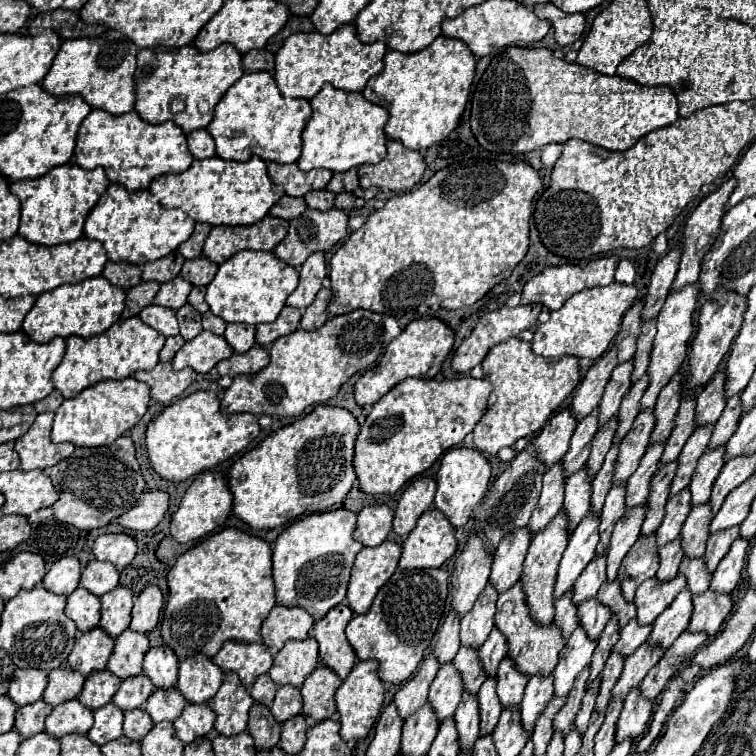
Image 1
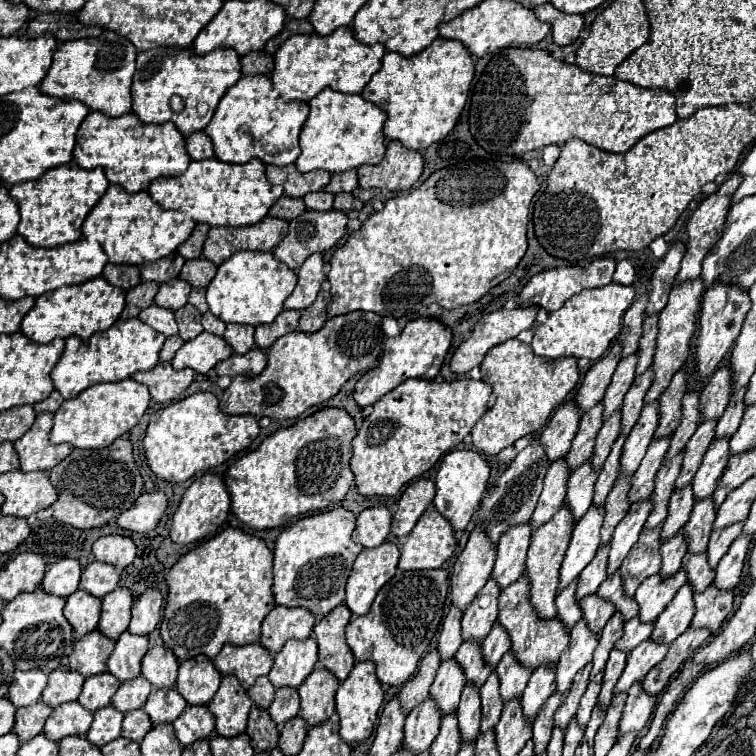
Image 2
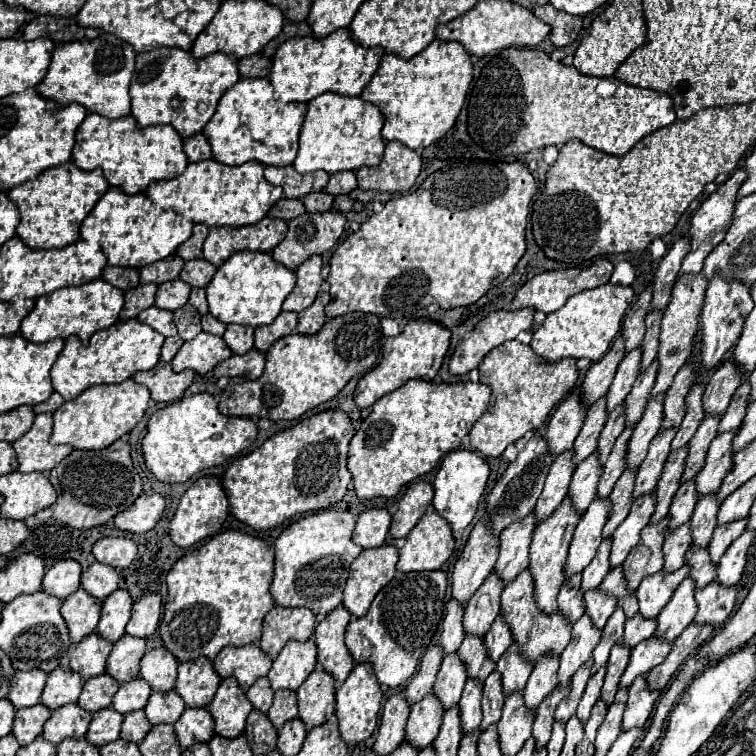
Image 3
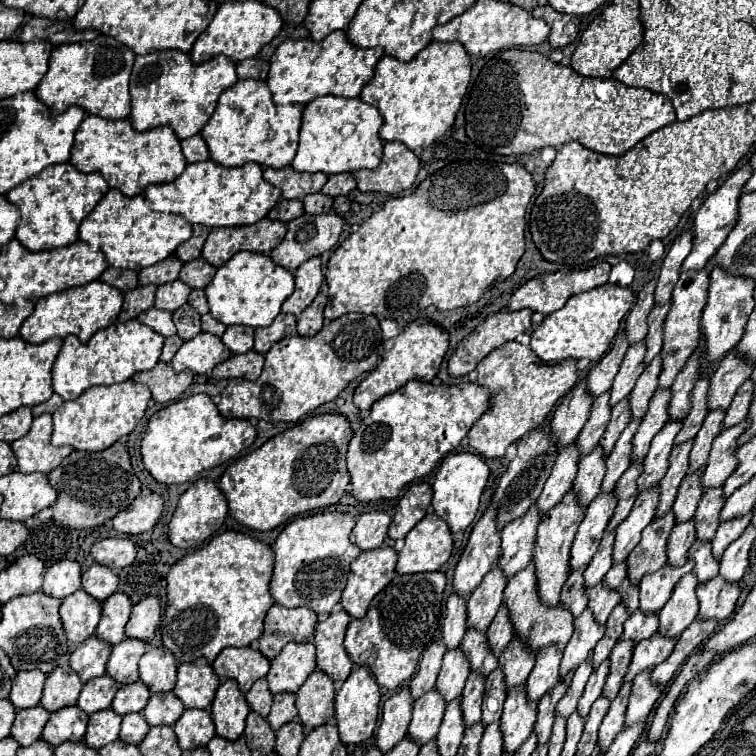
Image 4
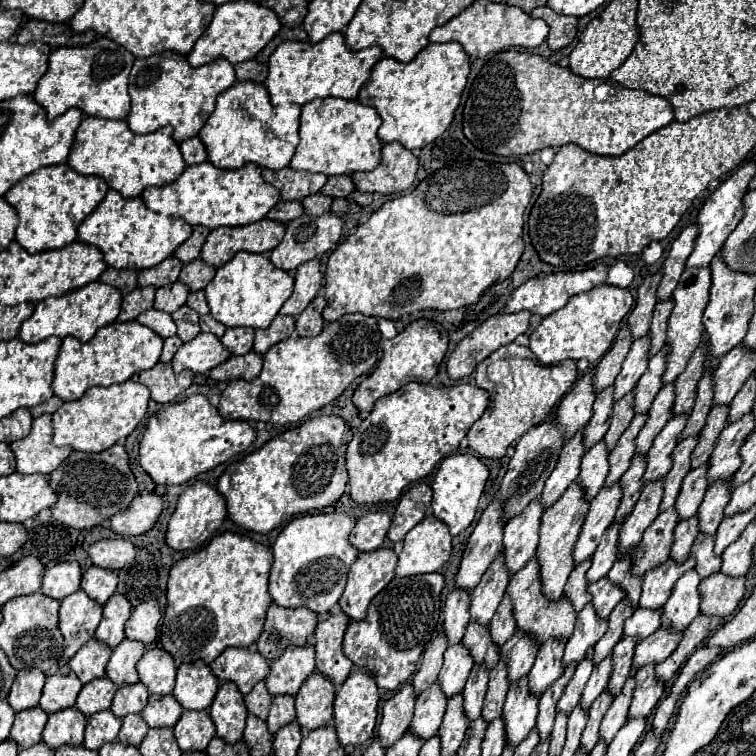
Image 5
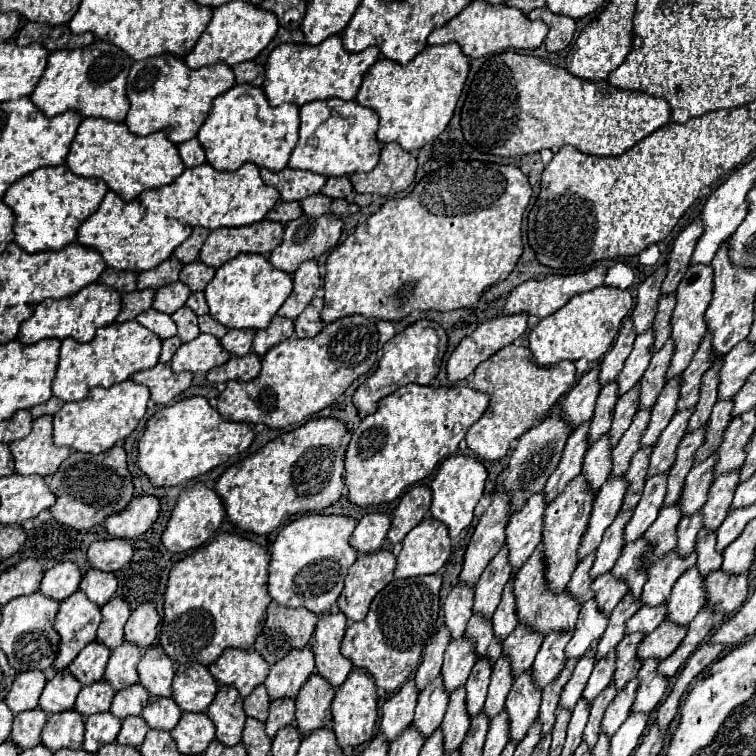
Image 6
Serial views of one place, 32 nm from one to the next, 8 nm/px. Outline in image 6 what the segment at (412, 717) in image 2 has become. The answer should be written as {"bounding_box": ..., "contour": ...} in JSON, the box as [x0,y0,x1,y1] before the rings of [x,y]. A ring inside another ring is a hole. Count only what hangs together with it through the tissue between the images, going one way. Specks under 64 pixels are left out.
{"bounding_box":[414,676,450,736],"contour":[[[436,676],[432,680],[432,684],[428,684],[428,688],[424,688],[420,692],[420,698],[418,698],[418,704],[416,704],[414,726],[424,736],[430,736],[442,724],[442,716],[446,712],[448,698],[450,696],[448,696],[448,692],[446,692],[440,676]]]}

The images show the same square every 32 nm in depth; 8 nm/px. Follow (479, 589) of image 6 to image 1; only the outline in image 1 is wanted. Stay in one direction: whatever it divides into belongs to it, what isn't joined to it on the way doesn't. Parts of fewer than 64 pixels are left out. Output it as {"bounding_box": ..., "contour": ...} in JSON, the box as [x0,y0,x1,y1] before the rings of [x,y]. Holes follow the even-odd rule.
{"bounding_box":[460,584,498,648],"contour":[[[486,584],[484,592],[476,600],[476,604],[470,608],[468,616],[462,618],[460,640],[464,646],[480,648],[482,642],[488,638],[490,630],[494,628],[496,600],[498,600],[496,588],[492,588],[492,584]]]}

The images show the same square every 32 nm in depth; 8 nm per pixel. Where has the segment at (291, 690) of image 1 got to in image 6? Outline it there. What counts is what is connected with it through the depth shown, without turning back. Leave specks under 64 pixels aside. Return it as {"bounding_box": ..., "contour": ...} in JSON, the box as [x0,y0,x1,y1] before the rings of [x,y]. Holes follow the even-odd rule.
{"bounding_box":[266,698,294,738],"contour":[[[292,698],[274,700],[270,704],[270,716],[266,720],[268,738],[274,738],[280,728],[290,726],[290,724],[294,724],[294,700]]]}

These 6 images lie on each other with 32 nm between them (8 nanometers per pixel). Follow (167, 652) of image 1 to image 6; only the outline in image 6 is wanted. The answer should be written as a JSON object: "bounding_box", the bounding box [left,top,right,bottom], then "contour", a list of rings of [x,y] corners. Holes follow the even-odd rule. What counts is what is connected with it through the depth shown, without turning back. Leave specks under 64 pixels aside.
{"bounding_box":[138,648,174,696],"contour":[[[148,648],[138,662],[140,684],[152,696],[170,696],[172,692],[172,678],[174,678],[174,662],[168,660],[162,648]]]}

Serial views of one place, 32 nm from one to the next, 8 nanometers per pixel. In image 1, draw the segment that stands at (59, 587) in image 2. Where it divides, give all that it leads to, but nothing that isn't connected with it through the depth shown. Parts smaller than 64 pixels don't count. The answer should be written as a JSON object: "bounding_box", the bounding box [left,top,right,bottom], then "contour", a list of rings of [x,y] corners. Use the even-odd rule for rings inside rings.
{"bounding_box":[44,558,80,596],"contour":[[[60,558],[44,576],[44,588],[54,594],[68,596],[80,584],[80,562],[76,558]]]}

